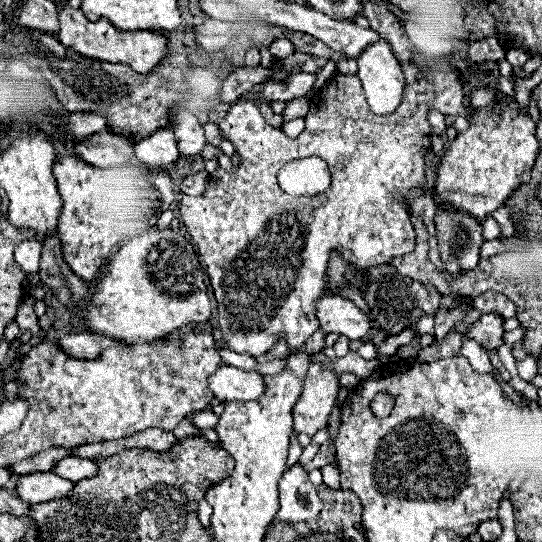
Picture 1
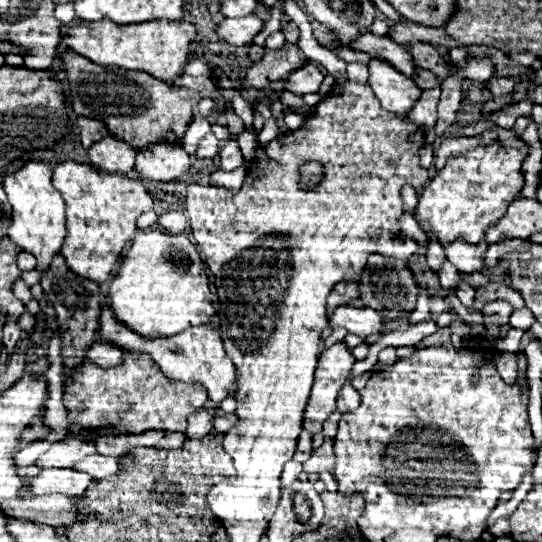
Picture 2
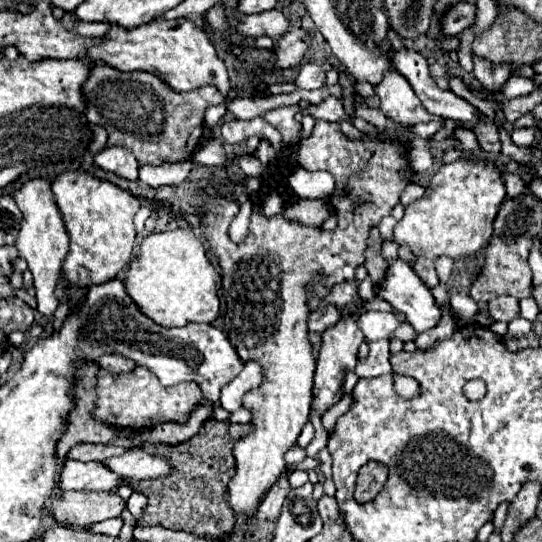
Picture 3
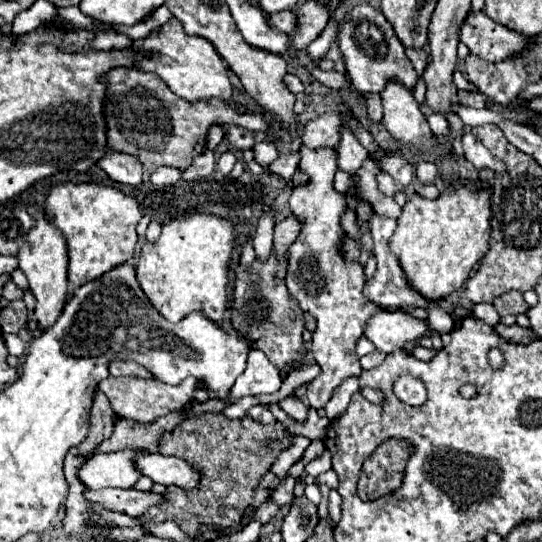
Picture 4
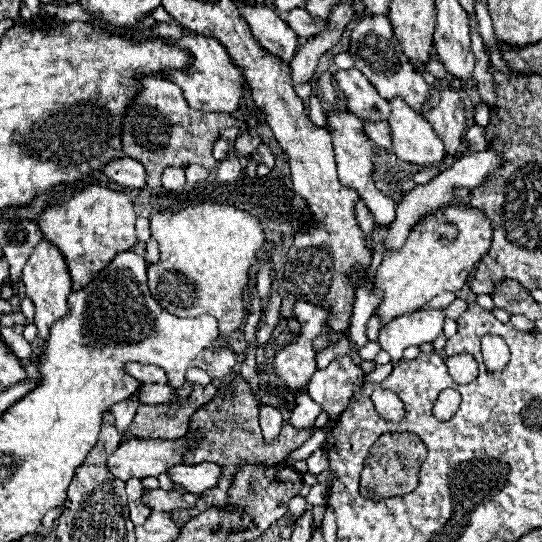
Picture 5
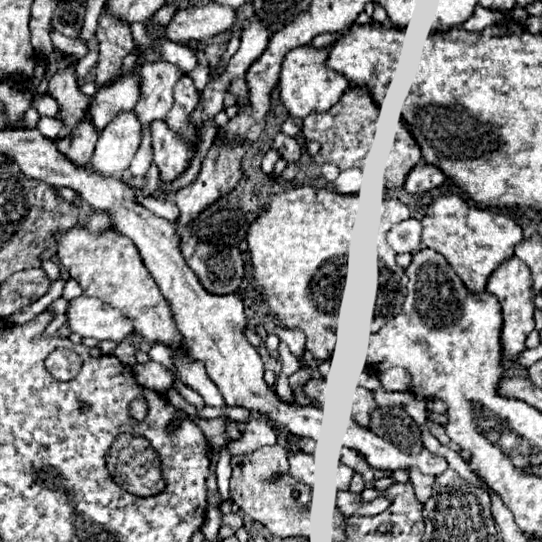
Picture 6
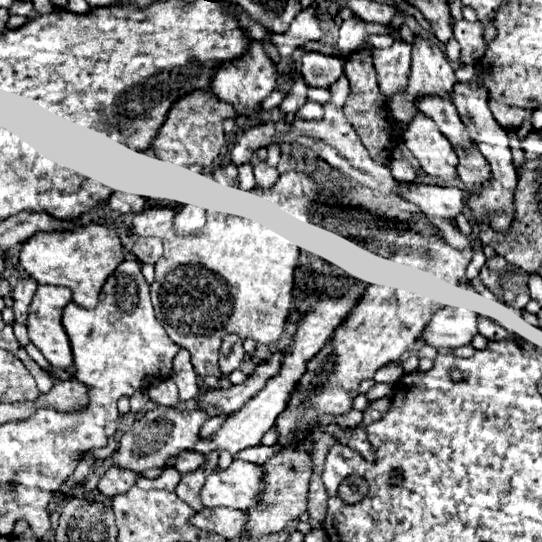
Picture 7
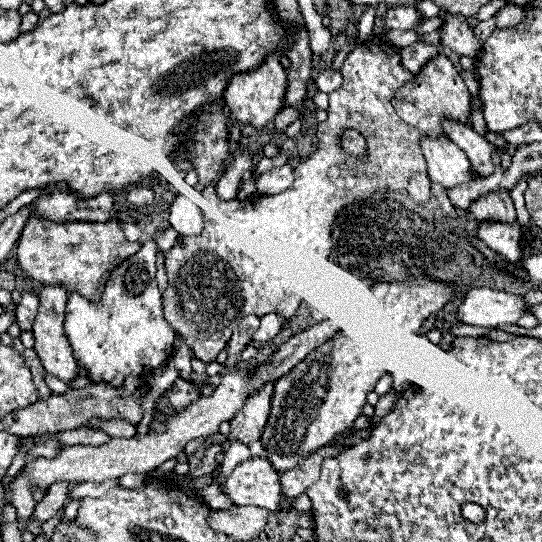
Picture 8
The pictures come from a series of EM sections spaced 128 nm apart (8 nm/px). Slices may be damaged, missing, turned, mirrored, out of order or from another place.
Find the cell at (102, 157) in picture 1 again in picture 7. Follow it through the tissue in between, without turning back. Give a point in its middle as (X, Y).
(126, 200)

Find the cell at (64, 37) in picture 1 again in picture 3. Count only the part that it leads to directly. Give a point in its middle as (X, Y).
(179, 52)

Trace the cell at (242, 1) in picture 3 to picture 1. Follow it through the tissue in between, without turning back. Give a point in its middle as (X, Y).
(214, 6)

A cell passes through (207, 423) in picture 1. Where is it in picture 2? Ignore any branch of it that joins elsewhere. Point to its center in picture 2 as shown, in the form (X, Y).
(223, 421)

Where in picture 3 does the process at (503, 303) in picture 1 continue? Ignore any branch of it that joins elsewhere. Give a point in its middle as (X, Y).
(506, 272)

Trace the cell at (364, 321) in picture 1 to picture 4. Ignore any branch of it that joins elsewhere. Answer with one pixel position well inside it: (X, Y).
(389, 332)

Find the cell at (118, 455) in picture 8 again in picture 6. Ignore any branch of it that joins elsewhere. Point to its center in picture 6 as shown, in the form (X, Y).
(393, 424)

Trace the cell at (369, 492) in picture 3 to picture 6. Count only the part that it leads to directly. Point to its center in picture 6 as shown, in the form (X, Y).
(133, 465)

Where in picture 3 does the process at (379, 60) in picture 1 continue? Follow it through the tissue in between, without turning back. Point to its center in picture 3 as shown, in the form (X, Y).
(399, 102)

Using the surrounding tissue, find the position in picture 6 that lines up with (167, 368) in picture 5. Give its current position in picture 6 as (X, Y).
(391, 371)

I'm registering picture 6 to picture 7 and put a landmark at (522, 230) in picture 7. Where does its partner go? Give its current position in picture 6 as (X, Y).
(17, 240)

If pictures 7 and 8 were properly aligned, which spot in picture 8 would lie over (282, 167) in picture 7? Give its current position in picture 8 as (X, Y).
(285, 166)

